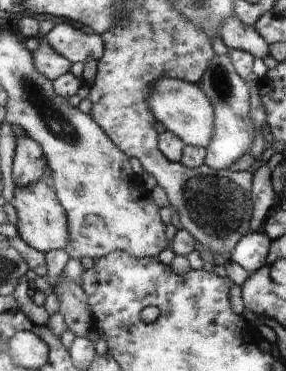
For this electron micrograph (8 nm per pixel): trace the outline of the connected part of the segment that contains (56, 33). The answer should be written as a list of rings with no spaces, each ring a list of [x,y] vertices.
[[[61,22],[51,32],[41,37],[47,46],[69,62],[87,63],[99,61],[105,52],[102,36],[99,34],[83,34],[79,28]]]

